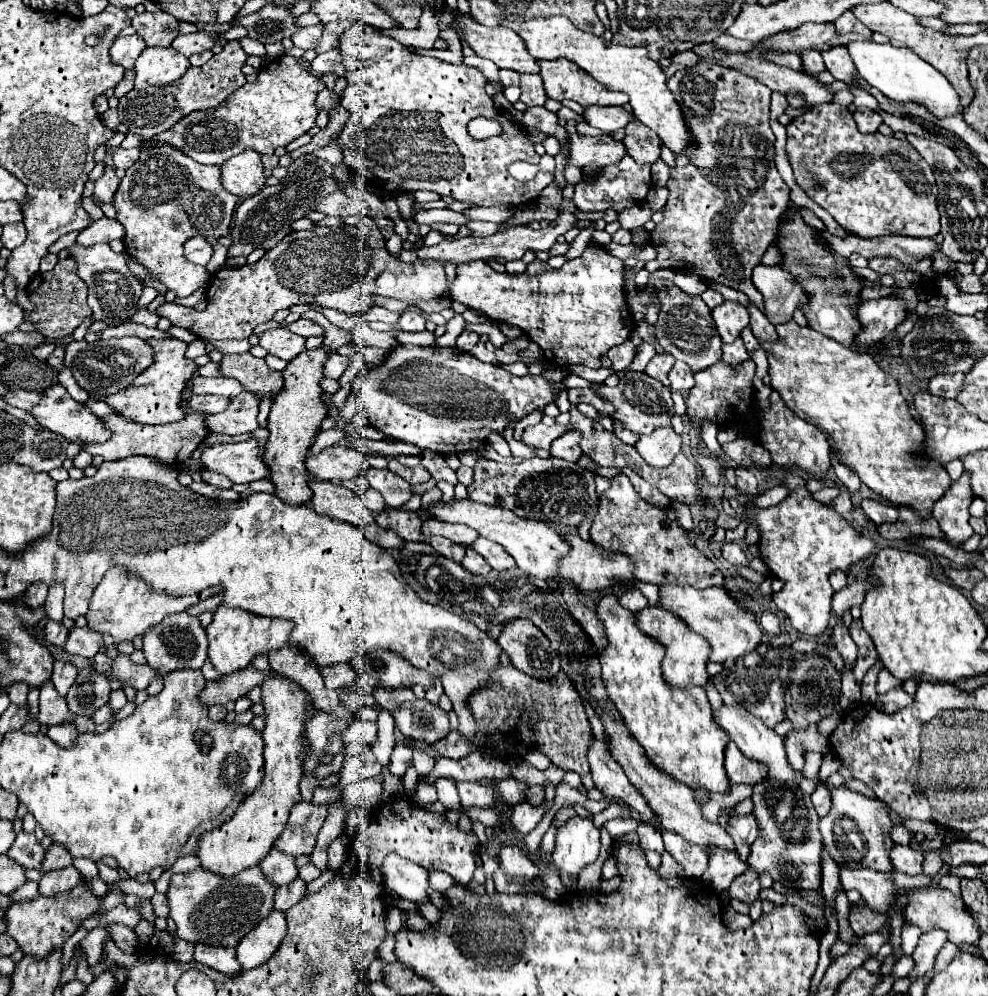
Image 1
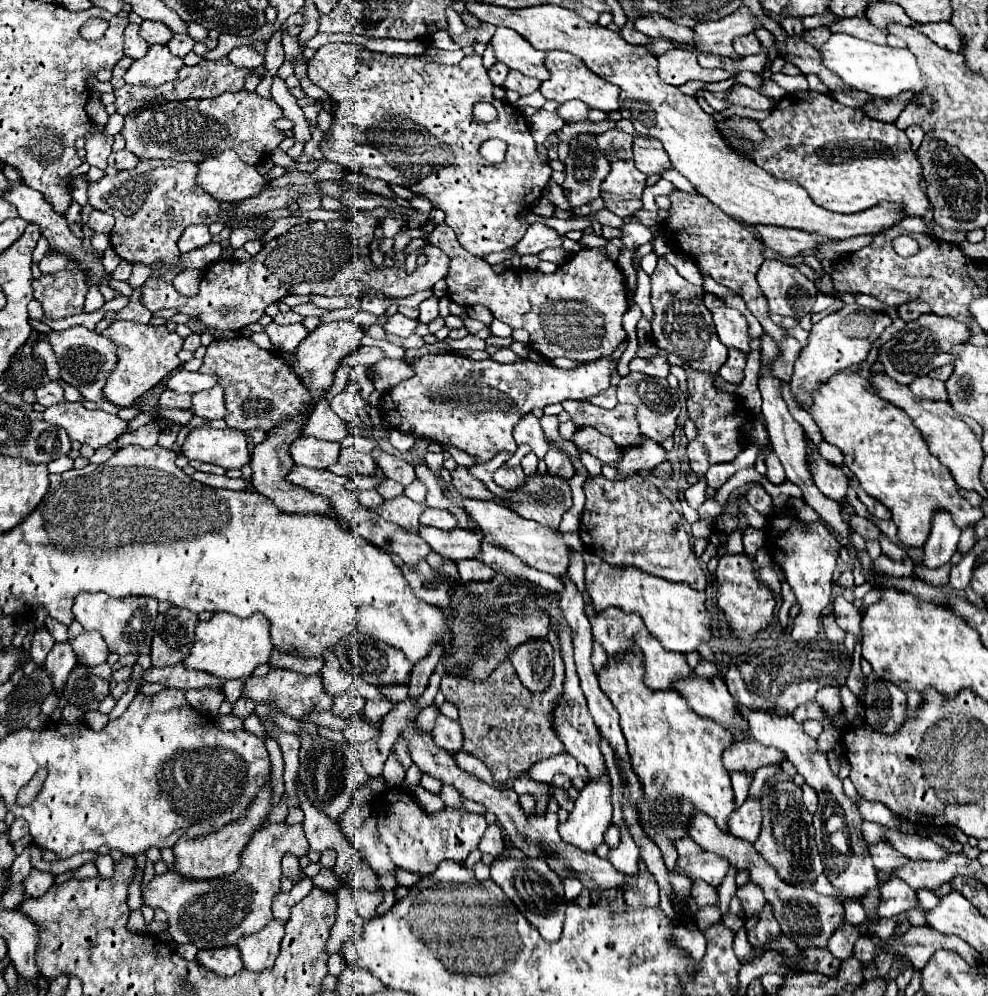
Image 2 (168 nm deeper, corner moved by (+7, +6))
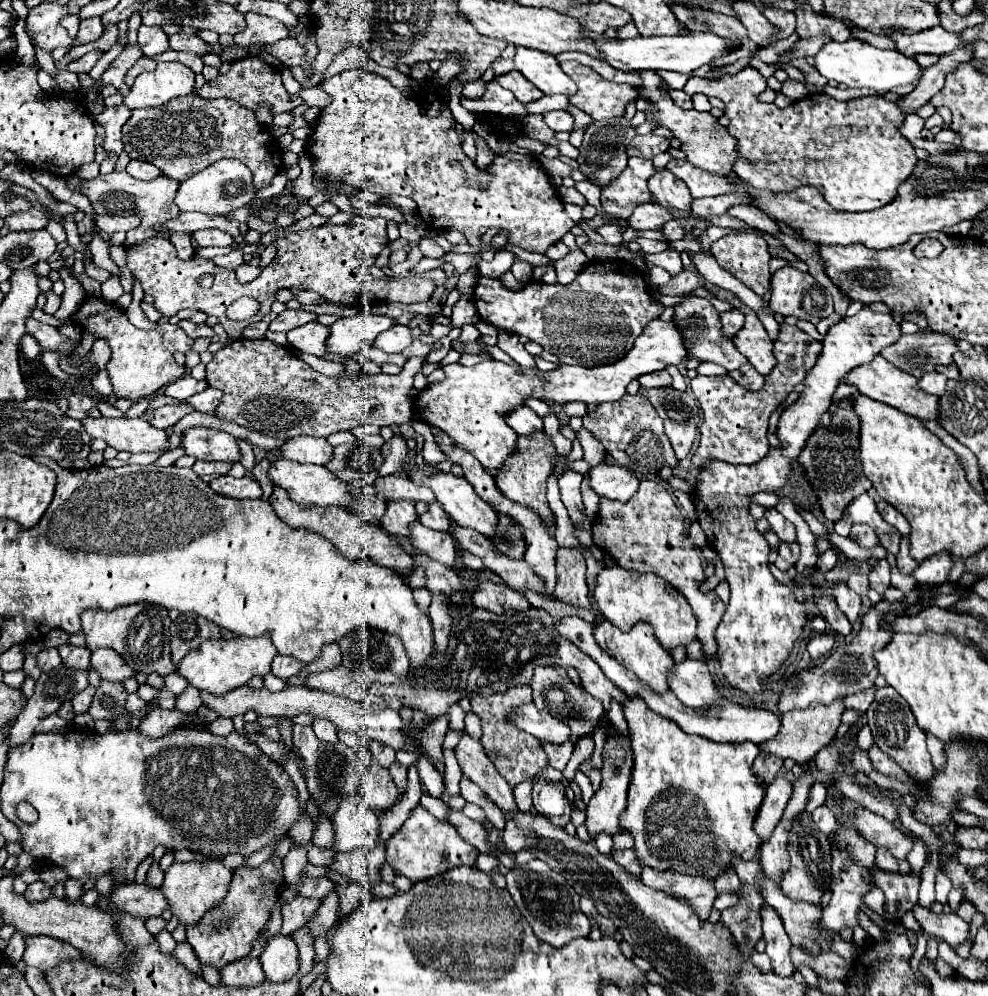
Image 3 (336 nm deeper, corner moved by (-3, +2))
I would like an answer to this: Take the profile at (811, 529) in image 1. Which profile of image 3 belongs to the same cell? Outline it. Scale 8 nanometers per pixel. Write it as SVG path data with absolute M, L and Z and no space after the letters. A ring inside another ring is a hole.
M823 632L823 634L815 634L809 642L807 642L807 650L813 658L825 656L829 654L829 650L833 648L833 634L831 632Z

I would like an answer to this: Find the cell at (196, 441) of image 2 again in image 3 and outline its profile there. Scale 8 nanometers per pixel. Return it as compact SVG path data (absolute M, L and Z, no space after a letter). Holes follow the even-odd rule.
M189 428L183 432L183 448L189 456L209 462L241 462L237 438L215 428Z

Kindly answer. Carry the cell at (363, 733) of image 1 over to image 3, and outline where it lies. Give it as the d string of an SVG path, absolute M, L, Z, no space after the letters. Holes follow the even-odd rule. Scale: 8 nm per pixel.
M315 720L313 722L313 730L317 734L317 738L321 738L321 742L337 742L337 728L333 726L333 722L325 722L325 720Z

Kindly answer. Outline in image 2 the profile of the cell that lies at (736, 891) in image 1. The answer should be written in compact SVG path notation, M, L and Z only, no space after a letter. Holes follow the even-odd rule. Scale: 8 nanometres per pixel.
M753 882L737 888L737 898L743 904L745 916L755 916L759 918L763 906L765 906L765 898L763 898L763 890L759 886L755 886Z

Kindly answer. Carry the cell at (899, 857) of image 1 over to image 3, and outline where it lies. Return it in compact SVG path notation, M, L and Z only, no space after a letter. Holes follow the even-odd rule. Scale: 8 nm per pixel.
M877 848L875 866L877 866L877 868L881 868L881 870L887 870L887 872L895 872L895 858L893 858L887 850Z

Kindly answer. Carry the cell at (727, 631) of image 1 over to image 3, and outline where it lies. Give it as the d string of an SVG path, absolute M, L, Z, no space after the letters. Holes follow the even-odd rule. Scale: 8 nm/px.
M607 566L597 574L597 586L593 592L599 610L603 616L619 626L621 630L629 630L635 622L643 620L649 622L655 630L657 640L667 650L673 650L677 646L687 646L691 640L697 640L697 618L691 612L689 602L685 602L685 596L669 586L663 578L657 578L657 574L645 574L637 570L625 570L621 566Z

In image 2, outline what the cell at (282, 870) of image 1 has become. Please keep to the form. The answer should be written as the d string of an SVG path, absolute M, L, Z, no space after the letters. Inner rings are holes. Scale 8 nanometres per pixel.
M285 854L283 856L283 876L297 880L301 876L301 868L299 868L299 858L295 854Z

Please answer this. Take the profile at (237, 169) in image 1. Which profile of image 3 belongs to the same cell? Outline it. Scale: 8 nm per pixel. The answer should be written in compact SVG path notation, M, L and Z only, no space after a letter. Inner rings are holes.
M217 160L211 166L207 166L205 170L183 180L175 202L181 208L181 212L195 210L195 212L203 212L203 214L229 214L229 212L253 202L255 194L257 194L257 190L253 186L253 178L241 162Z

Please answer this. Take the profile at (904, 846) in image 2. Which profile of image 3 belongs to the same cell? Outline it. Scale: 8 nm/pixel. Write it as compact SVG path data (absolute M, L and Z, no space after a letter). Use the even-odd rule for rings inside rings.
M865 808L855 810L855 826L857 826L857 832L861 832L865 838L869 838L869 842L873 842L875 846L887 848L899 860L907 858L909 850L913 848L913 842L909 836L899 832L889 820L881 818Z

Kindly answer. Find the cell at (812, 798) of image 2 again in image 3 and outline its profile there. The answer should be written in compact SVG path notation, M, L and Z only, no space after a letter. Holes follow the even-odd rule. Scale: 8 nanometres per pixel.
M823 804L823 806L819 806L819 808L815 808L813 810L813 822L819 826L819 830L823 832L823 834L831 834L833 830L835 830L835 814L831 812L831 808L827 806L827 804Z

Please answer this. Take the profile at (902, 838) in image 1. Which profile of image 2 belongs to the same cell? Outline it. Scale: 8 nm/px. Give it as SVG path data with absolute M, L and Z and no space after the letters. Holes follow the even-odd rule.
M863 822L863 840L867 844L873 844L873 842L879 842L883 838L883 832L881 832L883 826L875 824L875 822Z

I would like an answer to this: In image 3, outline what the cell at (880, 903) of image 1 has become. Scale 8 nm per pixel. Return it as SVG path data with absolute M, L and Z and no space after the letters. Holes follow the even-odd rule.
M915 904L911 908L911 912L915 914L917 922L923 926L923 930L927 934L933 934L933 936L947 940L953 948L957 944L965 942L967 936L969 936L969 924L965 920L961 920L955 912L935 914L931 908L925 908L925 906L919 906L919 904Z

